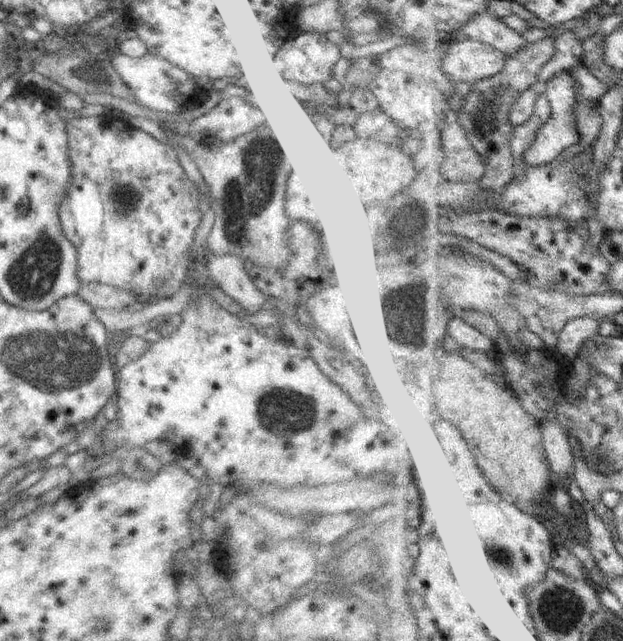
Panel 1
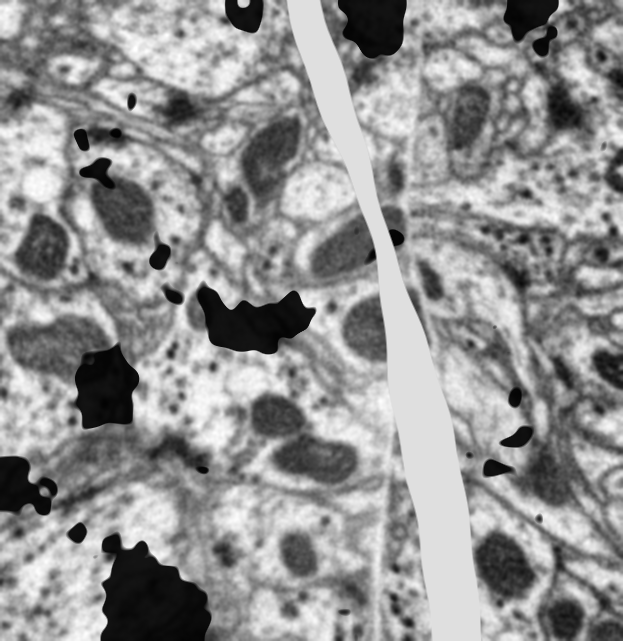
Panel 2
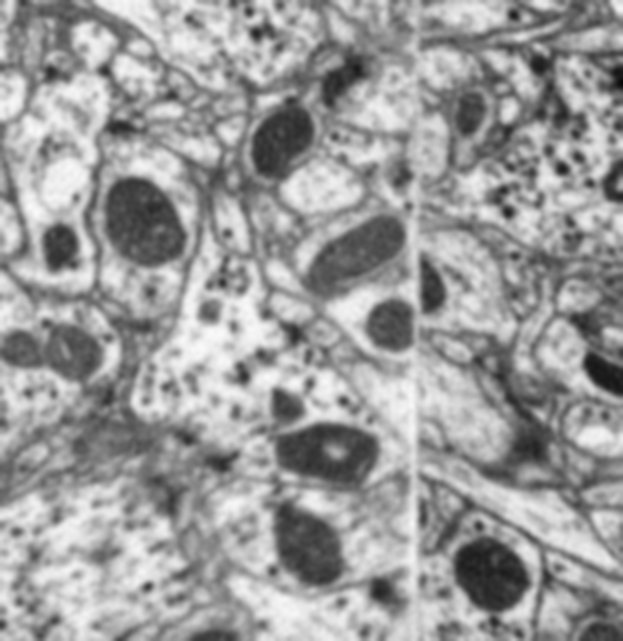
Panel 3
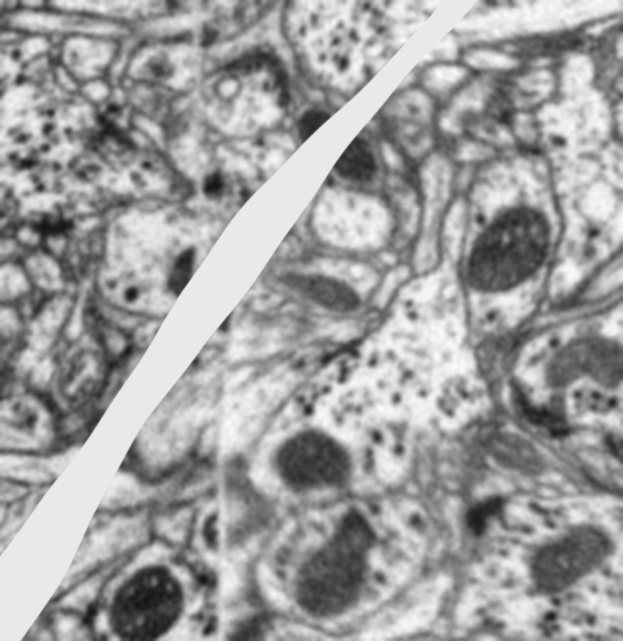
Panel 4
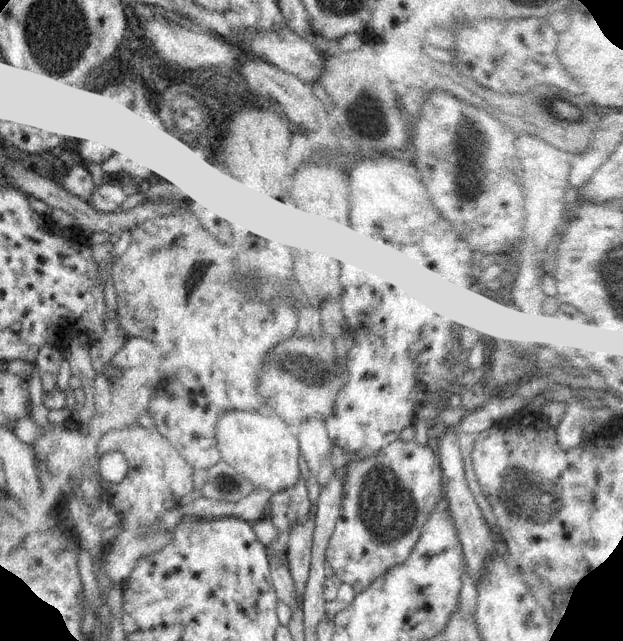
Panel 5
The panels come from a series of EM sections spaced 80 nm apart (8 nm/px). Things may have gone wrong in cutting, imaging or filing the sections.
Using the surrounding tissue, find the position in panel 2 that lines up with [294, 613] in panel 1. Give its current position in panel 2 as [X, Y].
[291, 601]

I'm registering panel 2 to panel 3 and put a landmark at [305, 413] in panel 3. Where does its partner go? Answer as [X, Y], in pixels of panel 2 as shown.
[287, 421]

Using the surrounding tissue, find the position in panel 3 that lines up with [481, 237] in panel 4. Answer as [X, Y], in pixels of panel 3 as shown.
[172, 219]

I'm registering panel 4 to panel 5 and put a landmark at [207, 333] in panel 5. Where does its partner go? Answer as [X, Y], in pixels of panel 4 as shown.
[268, 281]

